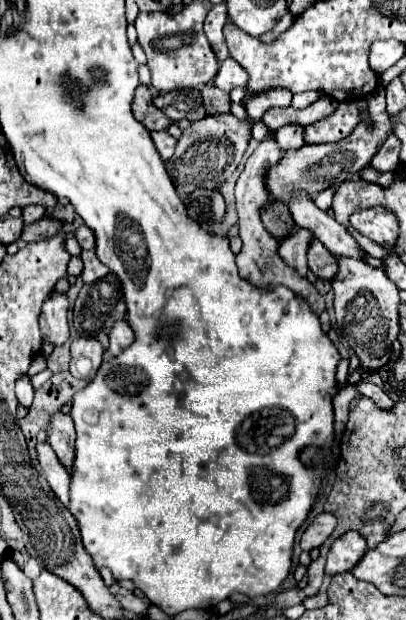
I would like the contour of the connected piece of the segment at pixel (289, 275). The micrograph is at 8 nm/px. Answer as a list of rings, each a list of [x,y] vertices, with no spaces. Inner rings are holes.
[[[271,131],[259,145],[257,149],[253,151],[253,155],[247,159],[243,173],[235,185],[235,197],[237,197],[237,213],[239,213],[239,237],[243,239],[243,249],[239,251],[237,255],[237,267],[239,267],[239,275],[247,281],[251,281],[253,285],[257,287],[267,287],[269,283],[281,283],[289,289],[293,289],[297,295],[305,297],[311,305],[311,309],[319,315],[323,313],[325,309],[325,303],[323,303],[323,297],[317,293],[317,289],[305,279],[305,277],[299,277],[299,273],[285,265],[285,261],[279,257],[277,249],[279,249],[279,241],[273,239],[263,221],[261,221],[261,209],[265,207],[265,203],[271,201],[269,193],[265,185],[265,169],[267,165],[275,165],[277,161],[281,159],[281,149],[275,141],[275,131]]]

